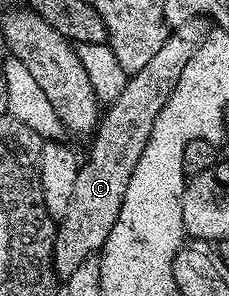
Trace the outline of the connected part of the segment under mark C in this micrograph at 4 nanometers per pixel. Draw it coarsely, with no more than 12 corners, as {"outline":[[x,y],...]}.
{"outline":[[202,16],[100,115],[56,223],[64,280],[111,236],[155,116],[207,40]]}

